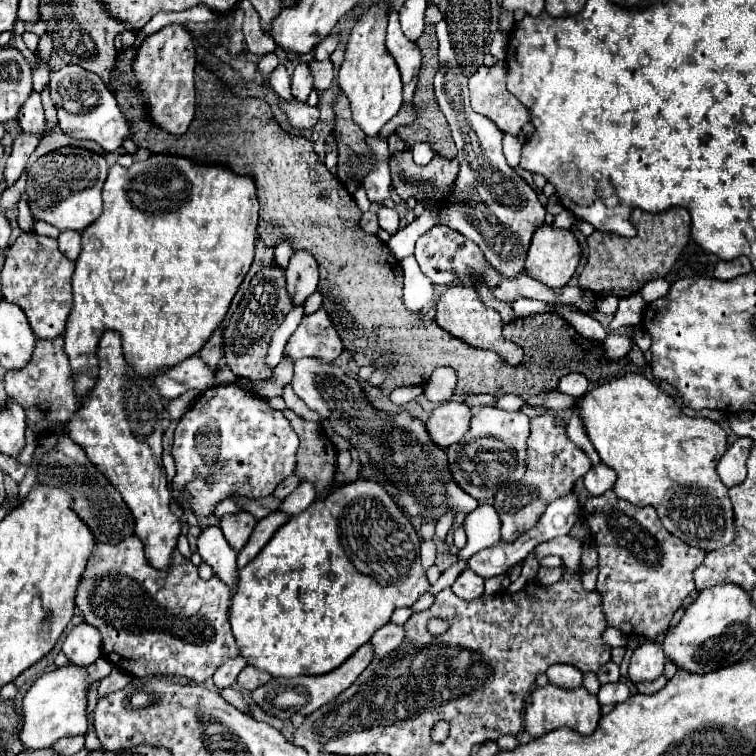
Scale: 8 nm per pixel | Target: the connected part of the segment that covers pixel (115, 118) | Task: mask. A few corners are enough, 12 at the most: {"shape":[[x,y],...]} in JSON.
{"shape":[[80,64],[50,74],[64,134],[106,152],[130,136],[114,94]]}

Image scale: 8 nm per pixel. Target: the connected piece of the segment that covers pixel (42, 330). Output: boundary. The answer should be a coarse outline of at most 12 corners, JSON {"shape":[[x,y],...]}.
{"shape":[[24,232],[6,250],[2,294],[36,338],[72,310],[74,262]]}

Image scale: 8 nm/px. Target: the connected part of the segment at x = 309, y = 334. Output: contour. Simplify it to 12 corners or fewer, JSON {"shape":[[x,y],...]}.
{"shape":[[324,308],[302,318],[284,354],[336,360],[338,336]]}

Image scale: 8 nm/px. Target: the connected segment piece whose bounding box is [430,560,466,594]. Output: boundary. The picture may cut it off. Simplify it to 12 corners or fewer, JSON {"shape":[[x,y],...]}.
{"shape":[[458,560],[456,566],[442,572],[438,582],[430,586],[432,594],[452,586],[456,576],[464,570],[466,560]]}

